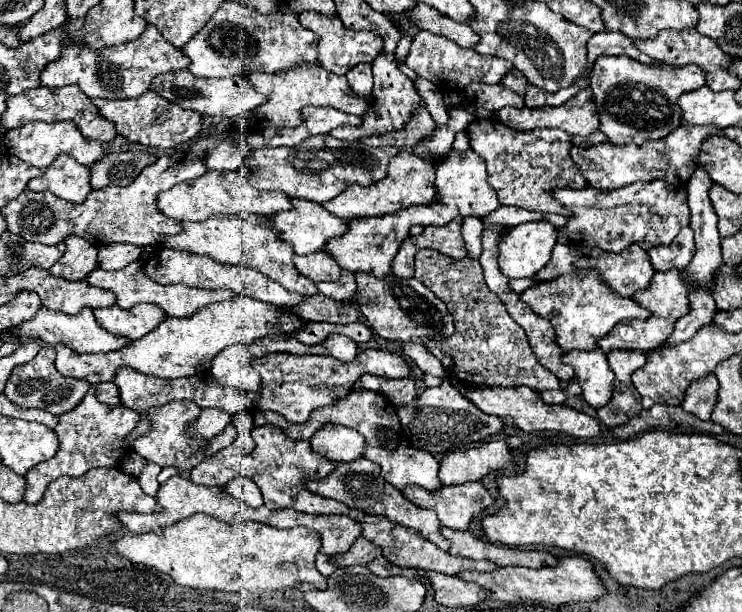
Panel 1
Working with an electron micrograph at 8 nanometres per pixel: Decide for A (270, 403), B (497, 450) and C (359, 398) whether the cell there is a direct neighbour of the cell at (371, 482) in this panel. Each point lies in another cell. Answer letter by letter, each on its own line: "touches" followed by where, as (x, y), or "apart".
A: apart
B: apart
C: touches (381, 474)

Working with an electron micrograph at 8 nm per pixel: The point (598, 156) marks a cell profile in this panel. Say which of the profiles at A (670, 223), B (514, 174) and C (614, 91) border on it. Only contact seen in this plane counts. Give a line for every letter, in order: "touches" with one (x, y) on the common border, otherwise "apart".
A: touches (636, 182)
B: touches (577, 167)
C: touches (644, 142)

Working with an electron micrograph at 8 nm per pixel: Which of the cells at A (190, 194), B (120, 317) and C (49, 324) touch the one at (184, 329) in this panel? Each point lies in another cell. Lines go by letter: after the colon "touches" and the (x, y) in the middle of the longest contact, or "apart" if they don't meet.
A: apart
B: touches (150, 330)
C: touches (91, 353)

